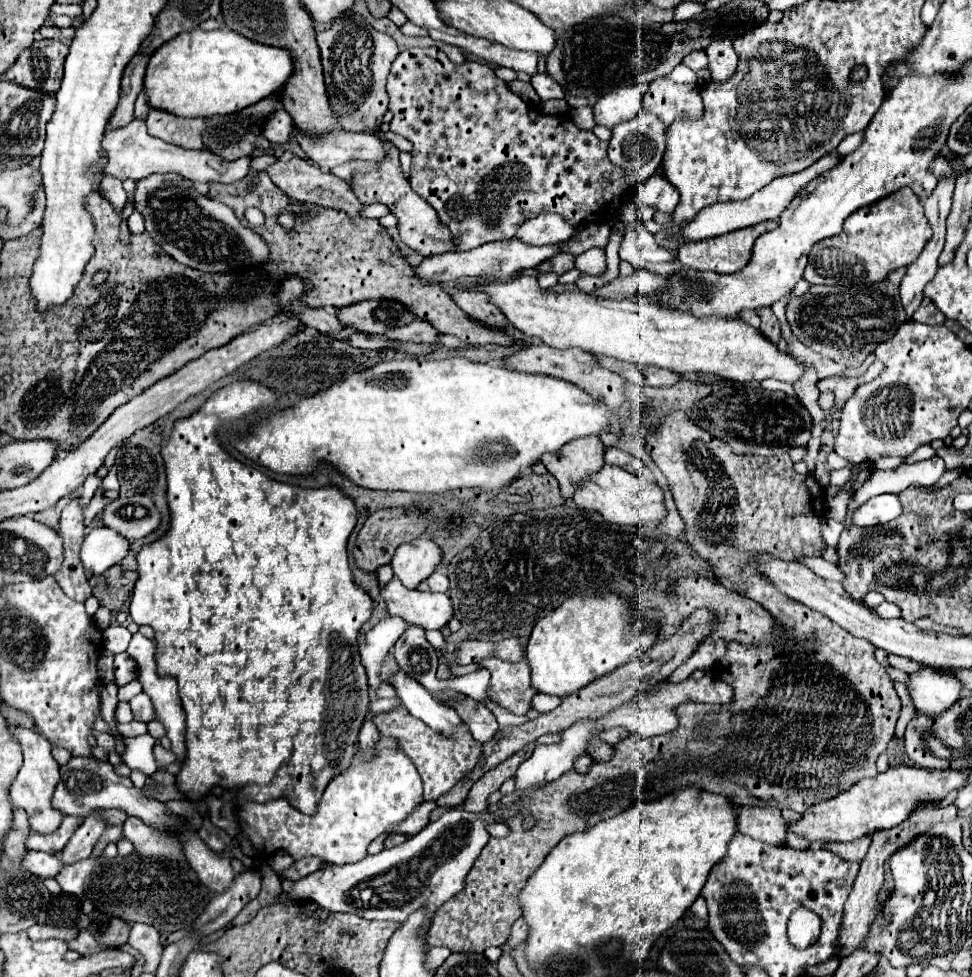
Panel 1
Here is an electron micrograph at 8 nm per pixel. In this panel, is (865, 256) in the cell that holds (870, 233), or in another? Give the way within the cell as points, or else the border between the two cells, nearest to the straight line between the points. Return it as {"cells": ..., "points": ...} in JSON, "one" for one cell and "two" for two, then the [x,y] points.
{"cells":"one","points":[[864,250]]}

